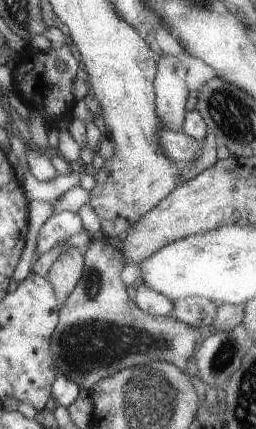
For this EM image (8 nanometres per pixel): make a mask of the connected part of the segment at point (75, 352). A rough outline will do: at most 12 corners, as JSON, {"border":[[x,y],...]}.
{"border":[[91,235],[48,351],[80,390],[156,361],[186,372],[205,334],[128,298]]}

